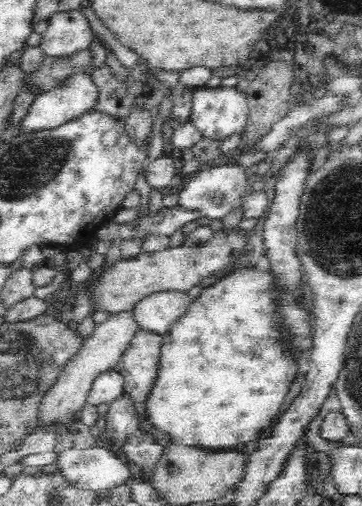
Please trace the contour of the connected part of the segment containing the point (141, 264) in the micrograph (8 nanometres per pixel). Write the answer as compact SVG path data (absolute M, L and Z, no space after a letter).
M225 228L214 232L212 237L202 244L181 244L157 252L142 252L133 258L121 258L113 266L102 268L100 276L92 286L93 305L97 305L99 311L115 314L132 311L141 300L151 294L169 291L187 293L203 278L229 268L243 254L247 247L247 238L249 234L241 228Z

